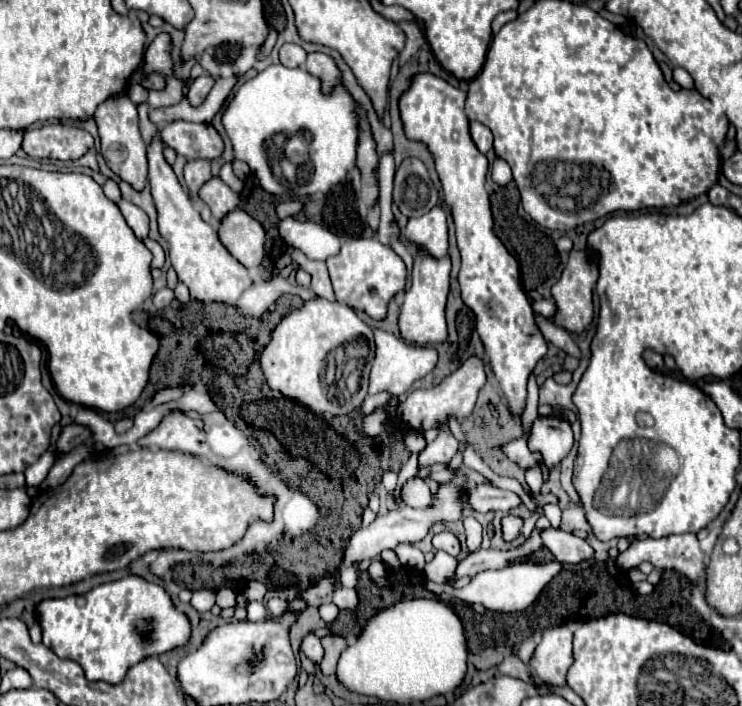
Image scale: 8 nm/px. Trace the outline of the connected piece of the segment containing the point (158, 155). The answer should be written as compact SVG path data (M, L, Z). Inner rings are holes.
M159 133L153 137L149 145L149 185L151 195L159 213L159 231L169 241L169 259L173 269L177 271L177 277L181 283L185 283L191 291L191 297L197 301L219 301L233 305L239 295L251 287L249 271L225 249L225 245L219 241L217 229L209 223L205 223L195 211L189 195L179 185L171 165L163 157L165 143L161 141Z

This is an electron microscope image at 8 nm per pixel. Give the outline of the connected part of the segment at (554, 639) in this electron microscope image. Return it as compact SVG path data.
M565 625L547 629L535 649L533 659L529 661L537 677L549 687L565 687L565 673L573 663L571 639L573 631Z

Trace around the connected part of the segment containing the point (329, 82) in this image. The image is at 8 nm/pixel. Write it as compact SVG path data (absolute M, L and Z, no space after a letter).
M311 53L307 55L307 61L305 61L305 69L311 73L311 75L319 75L321 81L323 81L323 89L329 91L335 83L341 81L339 77L339 69L335 67L335 61L325 55L325 53Z

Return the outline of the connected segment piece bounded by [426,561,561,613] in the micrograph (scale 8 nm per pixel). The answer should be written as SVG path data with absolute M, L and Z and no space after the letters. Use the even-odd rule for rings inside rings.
M557 561L553 563L523 563L523 565L509 565L505 569L497 569L497 571L481 571L477 573L471 583L467 587L453 587L447 585L439 585L427 580L426 587L439 596L442 593L451 593L453 597L465 601L465 603L479 603L485 605L491 611L503 611L503 613L515 613L515 611L523 611L527 609L541 593L541 589L561 571L561 565Z

